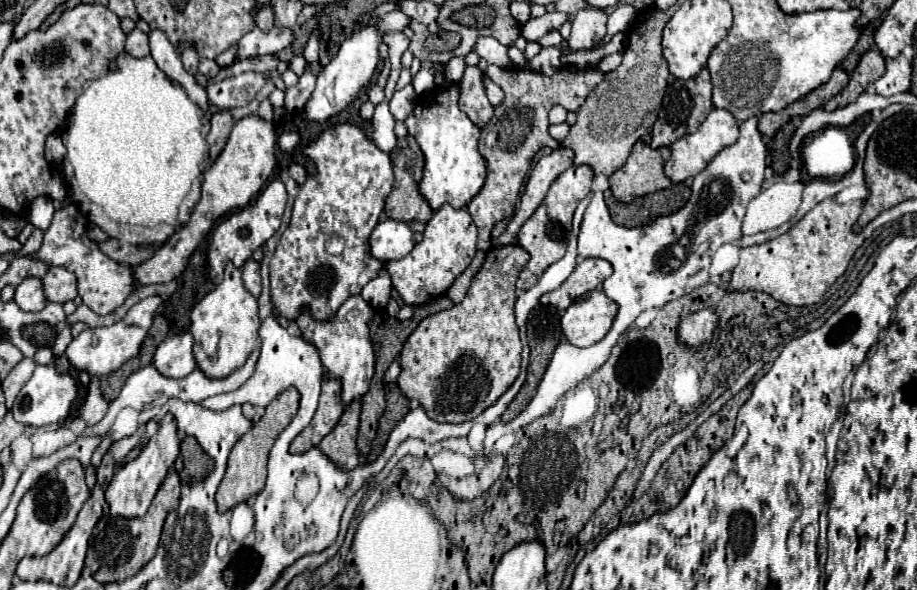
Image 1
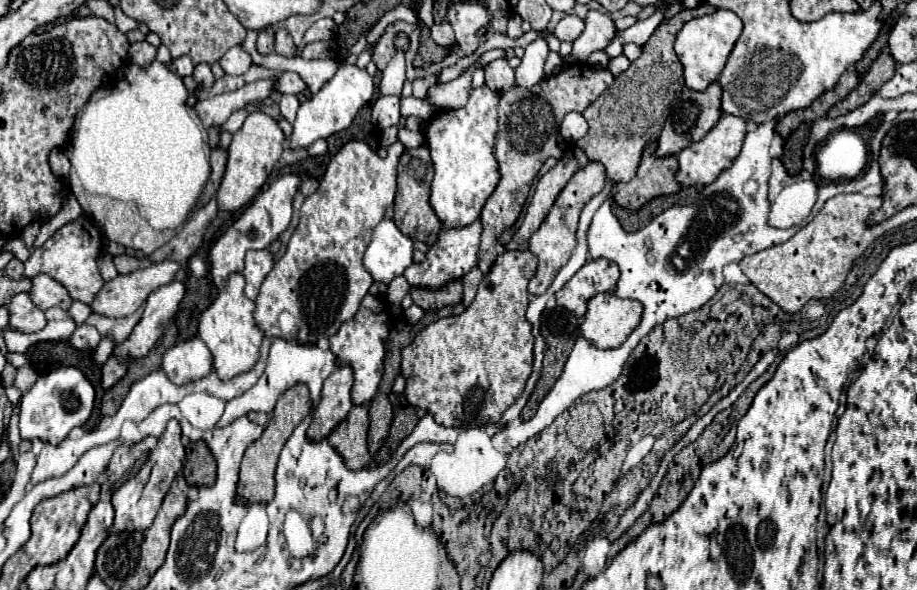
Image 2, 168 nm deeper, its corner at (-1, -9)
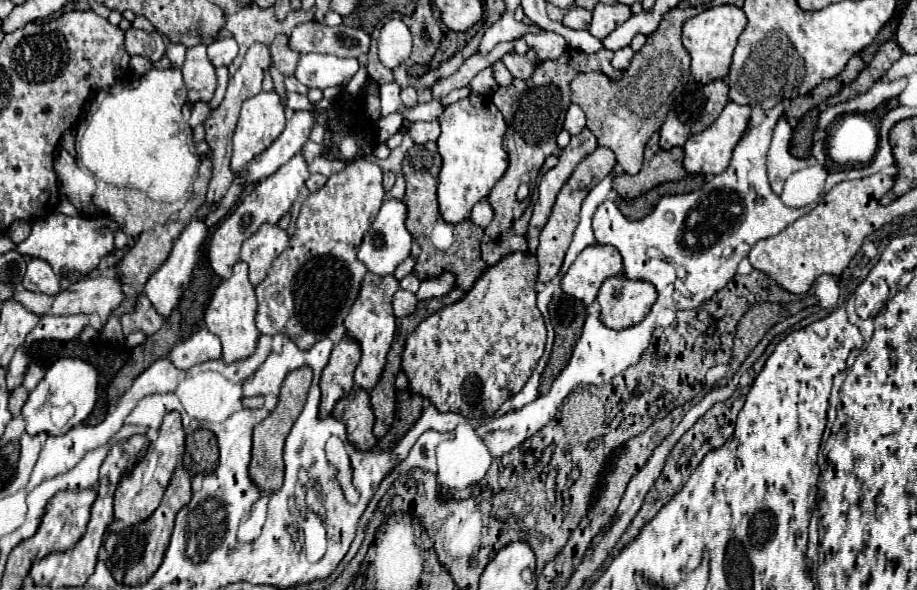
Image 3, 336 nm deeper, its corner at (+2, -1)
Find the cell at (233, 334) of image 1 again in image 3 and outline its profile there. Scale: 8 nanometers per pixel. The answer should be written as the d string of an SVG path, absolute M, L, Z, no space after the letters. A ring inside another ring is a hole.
M238 261L234 265L232 277L218 285L218 289L214 291L212 301L204 313L208 331L218 335L222 341L224 363L234 363L234 361L246 359L252 355L252 351L256 351L256 343L260 337L256 323L254 323L256 307L258 307L258 303L256 303L256 295L254 295L254 285L248 281L248 265L244 261Z

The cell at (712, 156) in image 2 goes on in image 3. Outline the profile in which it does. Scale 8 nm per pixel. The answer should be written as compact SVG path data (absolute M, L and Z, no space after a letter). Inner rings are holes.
M730 101L724 107L724 111L720 113L720 117L708 129L704 129L698 135L692 135L686 141L686 145L684 145L684 153L686 153L684 155L684 169L688 173L700 173L700 175L706 175L706 173L718 175L718 173L726 171L736 143L746 133L746 127L748 127L748 121L750 121L750 113L752 113L750 105L738 105L738 103Z

